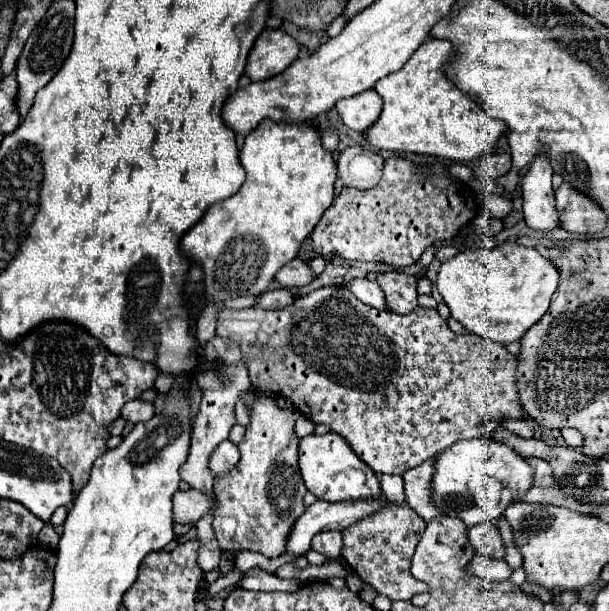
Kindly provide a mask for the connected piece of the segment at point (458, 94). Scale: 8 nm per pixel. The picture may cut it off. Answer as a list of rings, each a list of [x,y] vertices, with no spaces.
[[[428,38],[398,72],[388,74],[374,86],[384,106],[378,122],[364,134],[368,144],[378,150],[428,154],[458,162],[478,160],[496,146],[506,126],[490,118],[470,96],[446,80],[444,64],[450,54],[452,44],[448,40]]]

